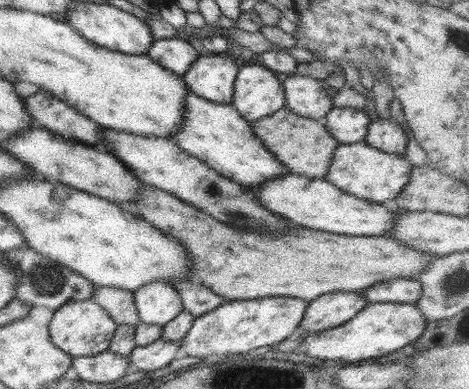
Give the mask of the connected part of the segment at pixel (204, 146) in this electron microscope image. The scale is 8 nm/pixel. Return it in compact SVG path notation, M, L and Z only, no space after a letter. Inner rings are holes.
M192 91L186 95L184 123L173 139L182 150L245 188L274 181L289 173L286 166L254 134L250 122L232 104L214 103L198 97Z

